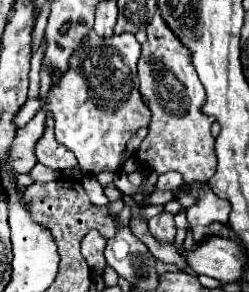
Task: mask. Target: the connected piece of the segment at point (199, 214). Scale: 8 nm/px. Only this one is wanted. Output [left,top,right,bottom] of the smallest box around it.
[185,181,231,225]

